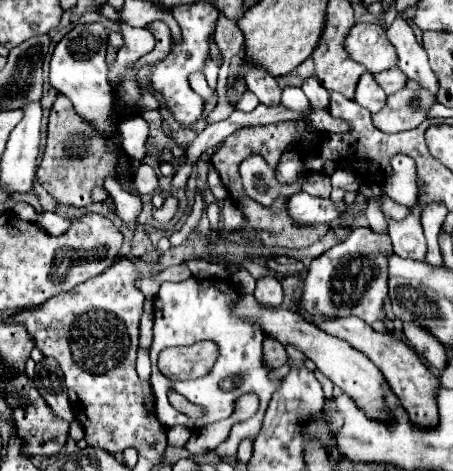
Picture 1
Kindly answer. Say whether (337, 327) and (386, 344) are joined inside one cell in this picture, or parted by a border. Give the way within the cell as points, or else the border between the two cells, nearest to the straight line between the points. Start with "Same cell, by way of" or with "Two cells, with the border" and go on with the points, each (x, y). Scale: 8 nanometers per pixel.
Same cell, by way of (349, 335)

